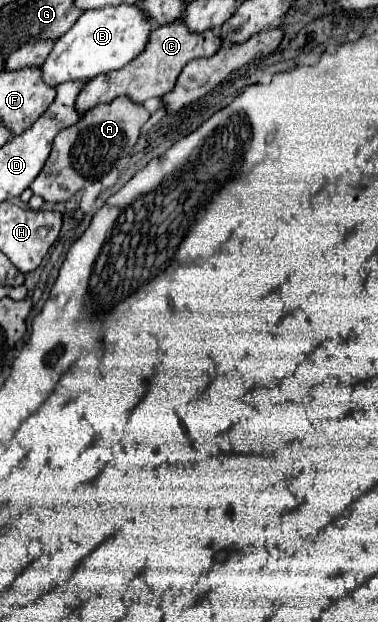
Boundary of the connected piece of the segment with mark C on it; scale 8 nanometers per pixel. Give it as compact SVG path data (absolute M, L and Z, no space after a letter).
M173 22L159 26L151 32L151 40L145 48L145 54L137 56L133 62L123 66L121 70L113 70L109 74L101 74L87 82L87 86L81 90L77 98L77 110L87 112L95 108L97 104L105 104L115 100L117 96L129 96L133 102L145 102L153 96L165 96L169 90L173 90L177 76L185 68L185 64L193 58L209 58L221 48L221 36L215 30L205 30L201 34L191 34L185 30L183 22Z

